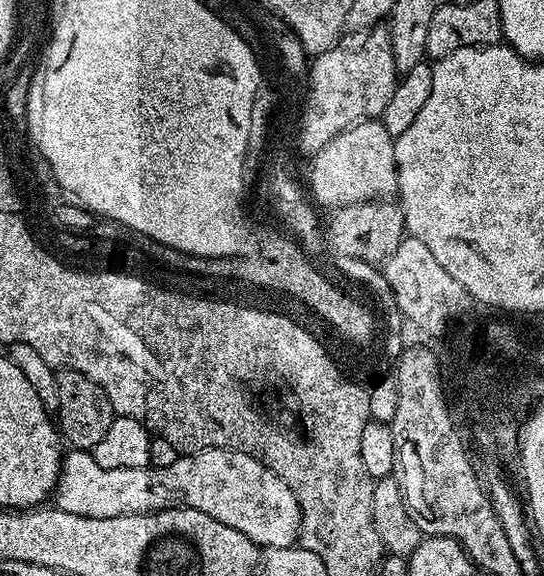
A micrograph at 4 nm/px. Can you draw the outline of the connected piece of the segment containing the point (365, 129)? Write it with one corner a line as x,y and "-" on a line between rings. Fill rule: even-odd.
379,121
355,123
334,137
330,145
317,151
311,163
310,195
321,208
335,209
355,203
384,201
397,194
394,136
386,133
384,124

